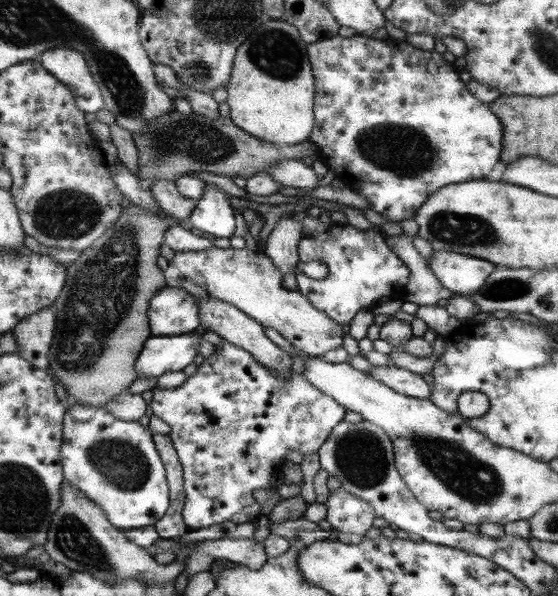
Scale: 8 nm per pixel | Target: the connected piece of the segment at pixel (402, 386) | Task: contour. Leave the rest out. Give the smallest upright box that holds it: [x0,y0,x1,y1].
[368,365,431,399]

